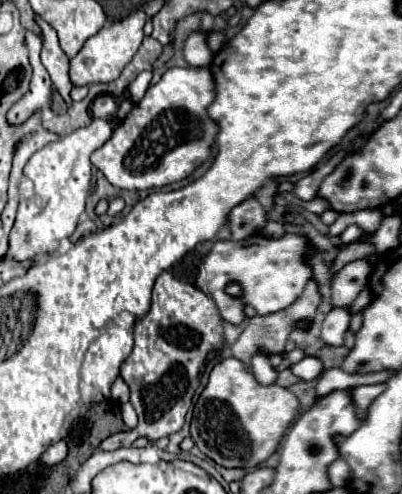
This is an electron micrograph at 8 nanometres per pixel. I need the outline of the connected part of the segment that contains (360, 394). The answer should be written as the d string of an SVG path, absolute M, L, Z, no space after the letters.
M381 383L381 385L363 385L363 387L355 387L353 389L353 401L357 405L357 415L359 417L365 417L367 407L371 405L371 401L377 395L383 393L383 389L385 389L385 383Z

